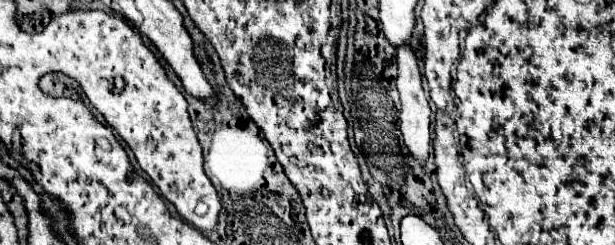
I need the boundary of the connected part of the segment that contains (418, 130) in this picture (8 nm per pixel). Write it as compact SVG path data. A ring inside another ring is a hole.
M404 42L400 46L396 46L396 60L398 60L398 92L400 92L400 100L402 100L402 114L400 114L400 128L404 134L404 142L410 150L410 154L424 164L428 160L430 154L430 106L428 100L424 96L422 90L422 76L418 70L418 60L416 54L410 46L410 42Z

